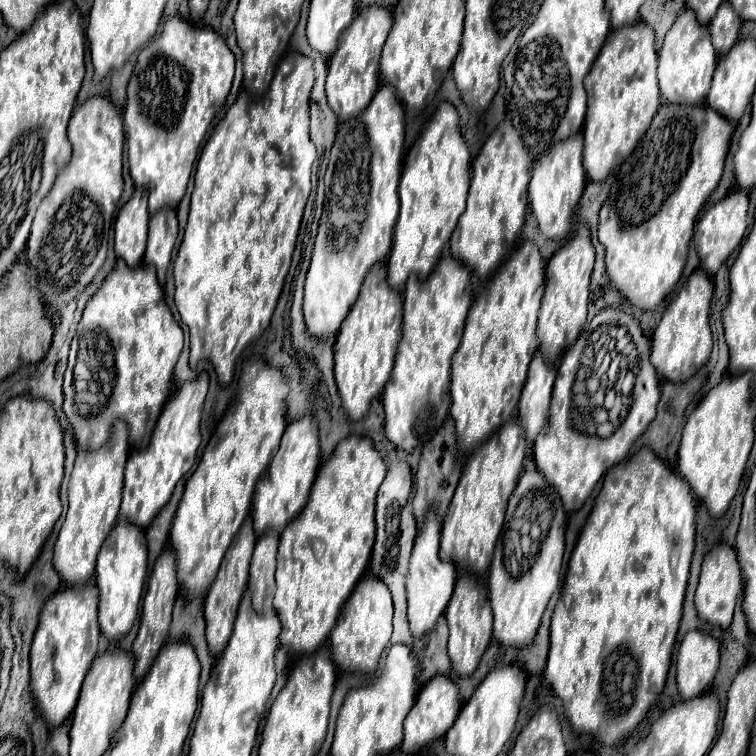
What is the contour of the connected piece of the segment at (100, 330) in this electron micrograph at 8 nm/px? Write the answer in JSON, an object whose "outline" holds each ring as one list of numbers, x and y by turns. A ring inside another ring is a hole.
{"outline":[[117,260,115,268,103,280,99,290,87,302,81,322,77,326,77,346,73,344,75,358,69,358,69,366,65,372,63,392,65,404,63,412,67,414,73,430,75,442,81,450,95,450,99,448,107,436,111,424,121,418,127,422,129,428,129,442,133,446,147,446,153,426,161,414,161,408,171,390,171,376,173,366,183,348,183,332,173,320,171,310,163,300,163,290,157,282,153,266,139,266,127,268,123,260]]}

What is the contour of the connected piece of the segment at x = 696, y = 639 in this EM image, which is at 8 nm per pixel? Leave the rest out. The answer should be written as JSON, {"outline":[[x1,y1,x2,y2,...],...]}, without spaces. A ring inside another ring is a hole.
{"outline":[[701,630,685,634,677,652,677,686,683,700,709,690,719,666,719,642]]}

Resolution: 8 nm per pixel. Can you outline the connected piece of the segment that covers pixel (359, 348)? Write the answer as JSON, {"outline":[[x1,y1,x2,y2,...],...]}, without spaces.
{"outline":[[379,262,367,272,363,288,343,320,335,338,335,380,343,410,349,420,357,422,369,408,369,402,383,392,385,382,393,370,397,344,401,340,403,298,387,284,387,266]]}

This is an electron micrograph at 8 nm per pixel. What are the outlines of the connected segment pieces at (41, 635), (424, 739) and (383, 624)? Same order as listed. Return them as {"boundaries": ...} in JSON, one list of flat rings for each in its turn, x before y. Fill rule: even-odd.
{"boundaries":[[[93,580,79,588,63,588,53,594,41,608,39,626,31,644,31,696,45,722,55,728,73,712,81,682,97,654,97,586]],[[435,676,431,678,419,692,415,706,411,708,411,712,405,718,405,738,401,744,401,750,405,754,417,754,421,748,425,748,427,744,431,744,433,740,441,738,451,724,455,722,457,714,461,710,461,702,459,702,459,688,447,678,447,676]],[[369,572,357,582,355,590,347,598,341,608,341,614,331,630,331,656,339,668,349,668,351,672,373,672,377,662,391,638,391,618,393,618,393,604,389,588,383,580,369,576]]]}

